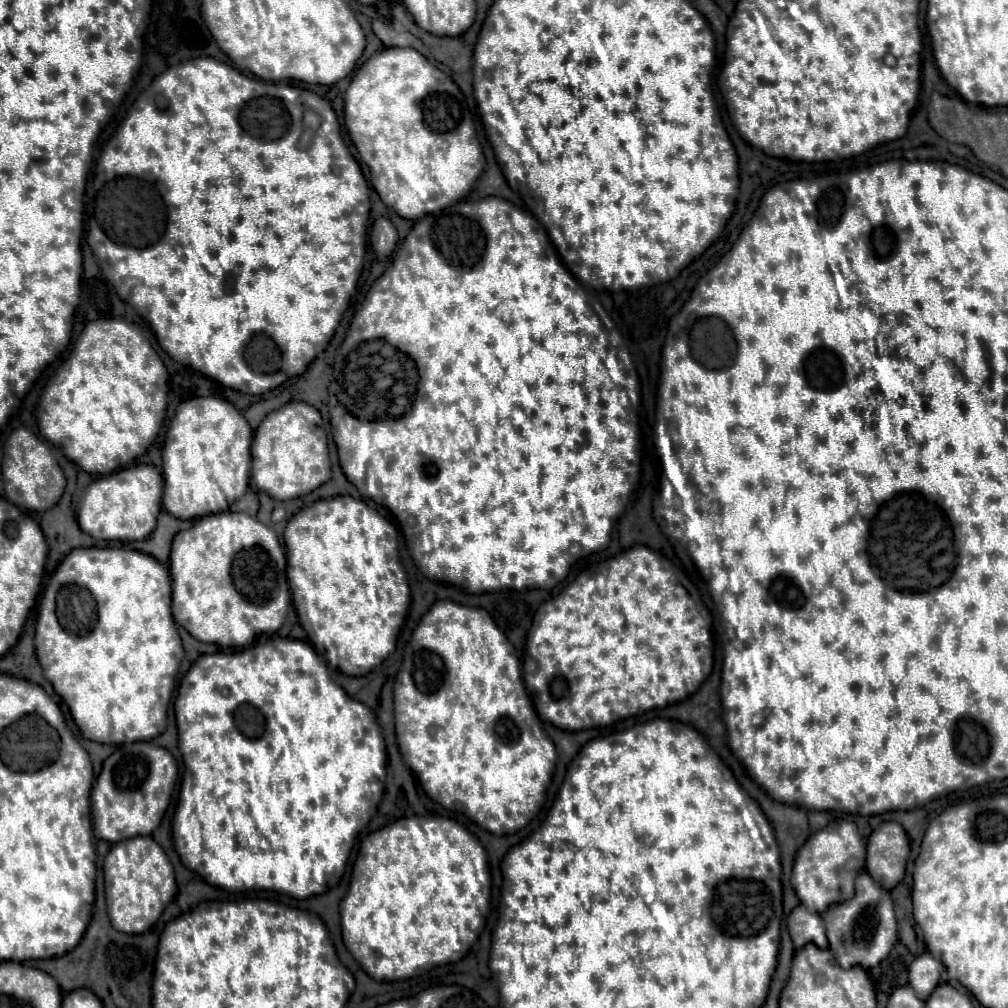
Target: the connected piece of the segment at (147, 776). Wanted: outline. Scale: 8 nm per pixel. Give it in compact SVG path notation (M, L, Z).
M145 741L116 748L116 752L104 762L104 768L92 788L94 836L110 844L134 836L150 836L158 828L170 804L176 780L178 766L166 748Z

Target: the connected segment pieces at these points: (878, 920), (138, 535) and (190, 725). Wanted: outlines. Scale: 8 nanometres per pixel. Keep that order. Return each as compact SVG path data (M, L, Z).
M866 872L856 878L856 896L848 902L832 904L822 914L822 918L826 922L830 950L842 968L862 966L868 970L872 966L878 966L890 954L898 938L890 892L878 886Z
M130 466L114 474L94 480L84 494L82 506L78 510L78 524L82 532L96 540L144 540L152 534L156 526L156 516L160 512L162 500L162 474L150 466Z
M272 638L264 644L256 644L252 648L246 648L246 650L240 650L240 652L232 652L232 654L224 654L224 652L216 652L216 654L204 654L198 662L192 664L192 668L186 672L186 676L182 678L180 686L178 688L178 696L176 696L176 702L174 702L174 710L176 710L176 724L178 728L178 746L180 746L180 752L182 752L182 760L184 760L185 772L182 777L182 790L180 790L180 800L178 800L178 806L176 806L176 814L174 814L174 822L172 822L172 838L174 838L174 846L176 846L176 852L182 860L182 864L186 868L190 868L192 872L200 874L208 884L212 886L218 886L222 890L230 890L230 892L242 892L242 890L276 890L276 892L284 892L292 898L308 898L308 896L316 896L316 894L324 894L328 892L332 886L336 886L344 874L344 868L346 868L346 860L348 860L348 854L354 846L354 840L356 836L364 830L364 826L368 824L368 820L376 814L378 810L378 804L382 800L382 794L384 794L384 782L386 782L386 744L384 744L384 738L380 742L380 726L376 722L376 716L374 712L364 706L362 702L350 698L328 674L328 664L322 656L318 656L318 653L310 643L302 642L302 640L295 640L290 638Z

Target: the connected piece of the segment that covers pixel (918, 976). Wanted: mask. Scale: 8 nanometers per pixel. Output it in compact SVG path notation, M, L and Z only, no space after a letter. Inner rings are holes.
M924 952L914 958L910 964L910 986L916 992L920 1000L926 1000L928 994L938 986L940 982L940 960L936 960L932 954Z

